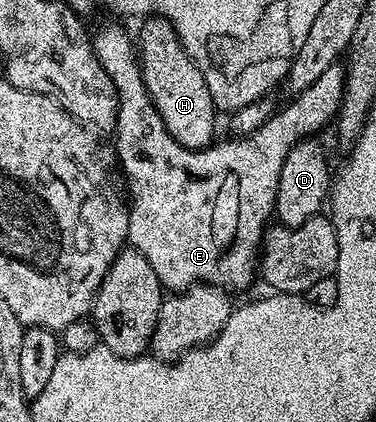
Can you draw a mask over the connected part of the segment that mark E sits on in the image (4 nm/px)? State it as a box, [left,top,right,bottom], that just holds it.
[92,25,346,291]

